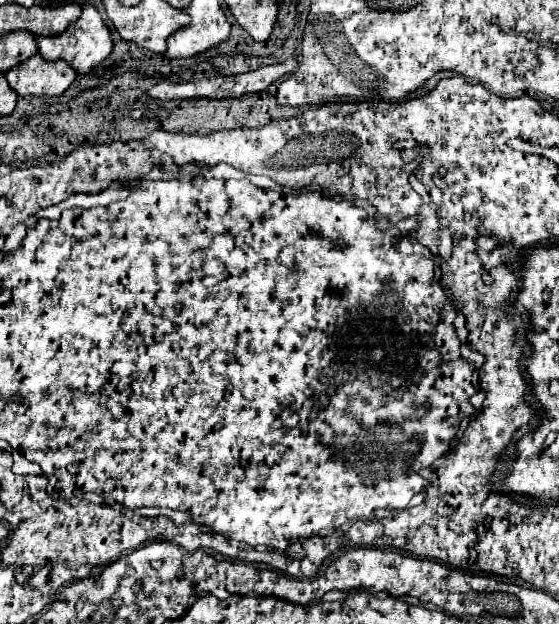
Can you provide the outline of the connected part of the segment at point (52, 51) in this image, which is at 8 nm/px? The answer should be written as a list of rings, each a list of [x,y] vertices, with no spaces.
[[[83,6],[83,16],[73,22],[67,32],[63,32],[57,38],[41,38],[37,36],[37,44],[39,44],[39,54],[45,60],[65,60],[69,62],[77,74],[89,74],[93,68],[97,68],[103,60],[109,58],[111,50],[113,50],[113,40],[111,34],[101,18],[101,14],[93,8],[93,6]]]

